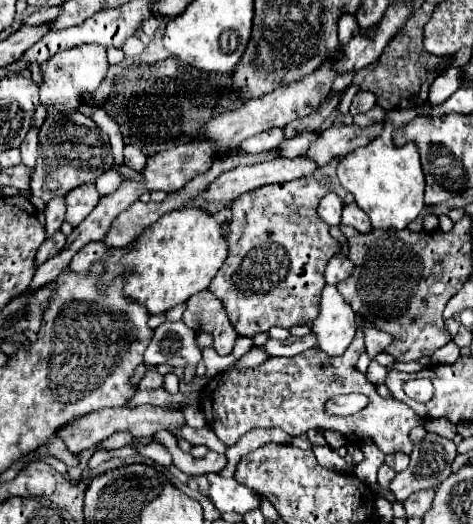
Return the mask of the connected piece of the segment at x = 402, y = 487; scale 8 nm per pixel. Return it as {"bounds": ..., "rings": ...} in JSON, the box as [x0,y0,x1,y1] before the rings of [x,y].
{"bounds":[390,433,456,501],"rings":[[[426,433],[426,437],[414,443],[410,455],[410,465],[390,483],[390,491],[398,501],[420,489],[436,489],[450,473],[450,465],[456,457],[456,445],[436,433]]]}

